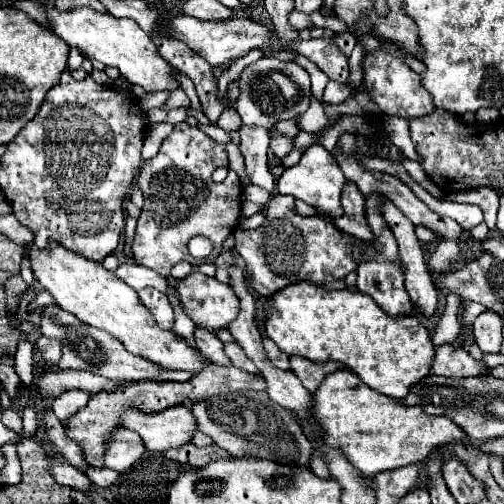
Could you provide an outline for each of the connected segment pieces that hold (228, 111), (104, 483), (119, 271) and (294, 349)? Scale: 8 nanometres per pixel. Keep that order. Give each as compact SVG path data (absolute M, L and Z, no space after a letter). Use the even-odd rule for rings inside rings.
M225 107L223 113L221 113L221 117L219 117L219 121L217 121L217 125L221 129L225 129L225 131L239 131L241 117L237 115L237 111L233 107Z
M89 467L89 469L85 471L85 475L89 475L89 479L93 479L93 483L95 483L97 487L109 487L109 485L115 483L115 479L117 479L117 473L115 473L115 471L109 471L107 467L103 467L103 469Z
M123 263L115 269L115 275L119 279L123 279L135 291L141 291L145 287L153 287L165 295L169 293L169 281L163 275L151 271L149 267L141 267L137 263Z
M303 281L277 291L271 301L273 313L265 321L265 333L289 355L299 355L313 363L339 361L371 389L389 397L407 397L409 389L431 373L435 349L429 331L417 317L393 319L359 291L325 291Z

